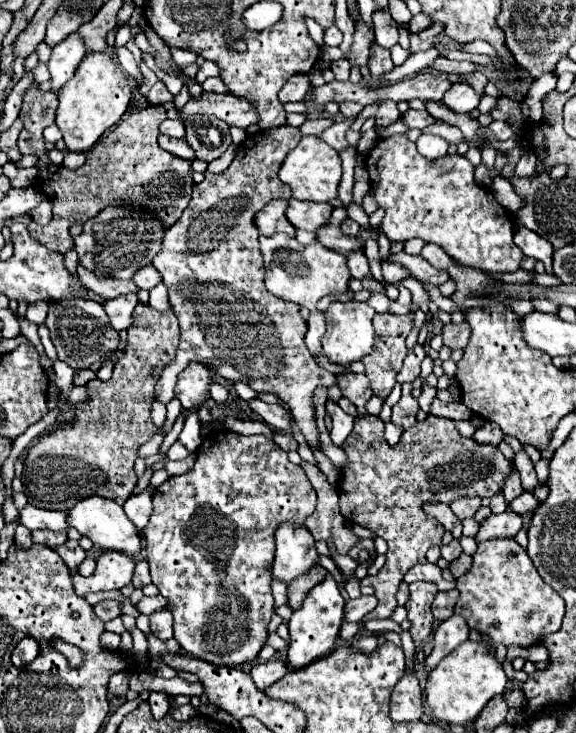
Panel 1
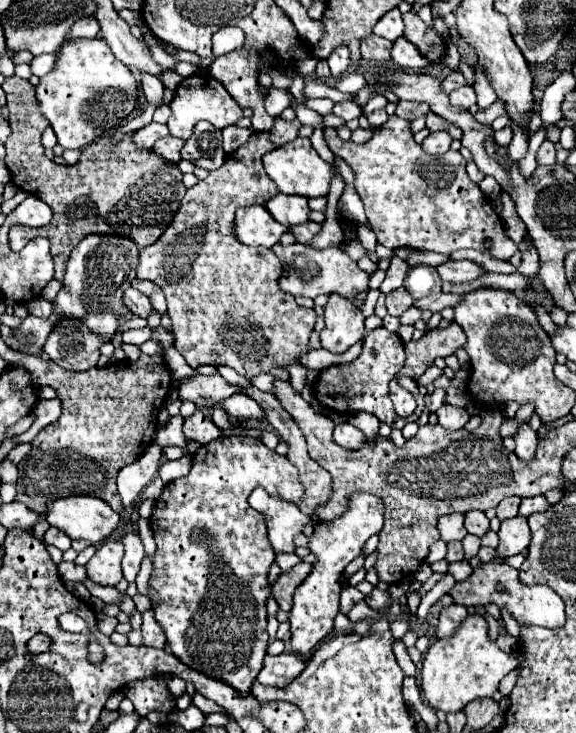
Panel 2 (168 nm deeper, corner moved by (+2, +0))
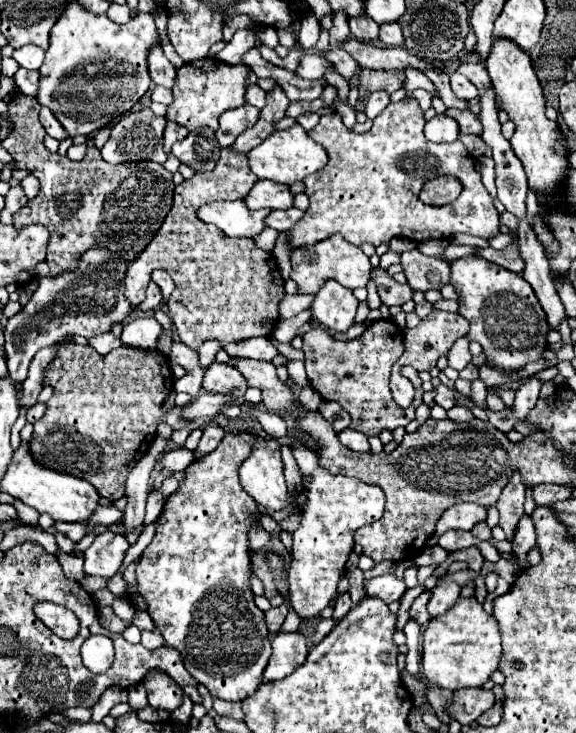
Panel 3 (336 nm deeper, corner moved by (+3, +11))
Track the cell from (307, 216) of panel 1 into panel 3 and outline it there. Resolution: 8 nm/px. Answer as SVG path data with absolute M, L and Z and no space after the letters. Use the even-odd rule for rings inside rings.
M257 180L257 184L249 190L249 194L243 198L245 206L251 210L267 208L267 210L285 210L293 206L293 194L287 186L269 182L269 180Z

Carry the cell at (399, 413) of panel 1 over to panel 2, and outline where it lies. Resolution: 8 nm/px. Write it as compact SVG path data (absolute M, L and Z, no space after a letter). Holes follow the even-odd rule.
M376 327L364 337L362 353L360 353L358 359L354 359L352 363L332 365L332 367L326 367L326 369L320 371L318 383L314 387L316 399L320 401L320 405L330 407L334 411L340 411L340 413L366 411L366 413L376 415L380 421L386 421L390 427L402 429L408 421L416 421L425 408L424 398L420 395L418 386L416 386L414 398L417 407L414 415L400 417L394 411L392 399L388 395L388 383L398 375L402 365L404 365L404 341L398 337L398 333L392 333L386 327Z

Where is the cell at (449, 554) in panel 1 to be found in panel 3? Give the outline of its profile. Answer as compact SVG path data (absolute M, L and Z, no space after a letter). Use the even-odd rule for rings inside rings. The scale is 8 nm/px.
M447 530L441 538L439 538L439 546L445 548L447 552L453 550L463 550L475 544L475 538L471 536L471 532L461 532L461 530Z

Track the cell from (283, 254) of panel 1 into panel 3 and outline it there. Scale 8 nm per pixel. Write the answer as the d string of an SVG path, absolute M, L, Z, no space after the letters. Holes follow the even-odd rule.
M333 234L321 242L317 242L315 246L303 246L297 248L291 254L291 280L297 284L299 294L317 294L317 288L321 288L321 284L329 278L337 280L339 284L343 284L349 290L355 288L363 288L369 282L369 274L371 274L371 262L369 258L363 254L363 250L351 242L347 242L341 234Z

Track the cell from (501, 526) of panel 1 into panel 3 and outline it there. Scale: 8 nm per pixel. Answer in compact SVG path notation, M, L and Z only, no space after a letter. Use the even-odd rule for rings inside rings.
M529 516L521 518L521 524L517 526L517 536L513 538L513 552L519 560L519 568L529 568L527 562L527 554L537 546L537 538L535 538L535 526L533 520Z

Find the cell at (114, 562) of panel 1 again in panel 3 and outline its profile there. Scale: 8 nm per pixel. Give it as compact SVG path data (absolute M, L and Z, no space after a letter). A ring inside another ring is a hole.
M111 530L99 534L93 544L85 550L85 574L111 578L117 574L129 544L125 536L113 534Z

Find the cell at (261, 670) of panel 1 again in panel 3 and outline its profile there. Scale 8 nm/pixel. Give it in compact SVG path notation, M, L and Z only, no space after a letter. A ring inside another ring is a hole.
M277 632L271 642L273 654L265 668L265 680L281 680L301 666L309 654L307 640L299 632Z

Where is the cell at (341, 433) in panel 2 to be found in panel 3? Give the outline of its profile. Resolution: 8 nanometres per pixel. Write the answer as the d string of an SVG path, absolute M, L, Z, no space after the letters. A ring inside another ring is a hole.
M351 428L339 432L339 440L341 440L341 444L343 444L345 448L349 448L349 450L353 450L353 452L361 452L361 454L369 452L369 442L367 442L367 438L361 436L361 432L353 432Z

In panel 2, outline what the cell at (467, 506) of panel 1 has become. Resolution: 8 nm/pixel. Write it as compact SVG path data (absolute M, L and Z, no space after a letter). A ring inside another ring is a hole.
M468 511L464 517L464 527L468 529L468 533L482 537L490 529L490 521L482 511Z

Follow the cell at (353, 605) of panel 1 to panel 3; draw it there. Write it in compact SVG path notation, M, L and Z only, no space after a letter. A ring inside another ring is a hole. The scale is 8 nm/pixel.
M387 574L387 576L379 576L379 578L373 578L373 580L367 580L365 582L365 590L367 590L369 596L377 596L383 602L391 604L395 600L401 600L401 596L405 594L407 586L395 574Z

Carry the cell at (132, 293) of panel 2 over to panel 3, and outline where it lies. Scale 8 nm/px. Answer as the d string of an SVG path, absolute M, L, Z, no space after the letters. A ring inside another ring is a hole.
M149 282L149 286L147 286L147 300L143 300L137 308L139 310L155 310L159 304L161 304L159 286L155 282Z

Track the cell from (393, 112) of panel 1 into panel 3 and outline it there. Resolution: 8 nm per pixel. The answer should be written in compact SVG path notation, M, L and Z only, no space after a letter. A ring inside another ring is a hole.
M377 90L373 92L369 98L367 98L367 108L365 108L365 114L369 120L373 120L385 106L389 104L389 94L385 90Z

